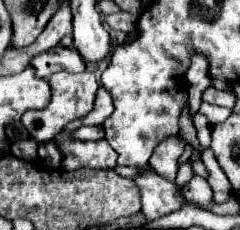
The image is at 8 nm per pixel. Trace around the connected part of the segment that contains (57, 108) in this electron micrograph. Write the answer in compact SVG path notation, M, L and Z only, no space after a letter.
M87 70L79 72L79 74L59 72L49 78L49 84L51 84L51 92L53 92L51 104L47 104L47 108L43 108L39 112L27 112L27 116L23 116L23 120L21 120L21 124L27 128L31 138L37 142L49 142L53 136L57 136L63 130L65 124L89 114L95 104L95 94L99 88L95 74L87 72Z

